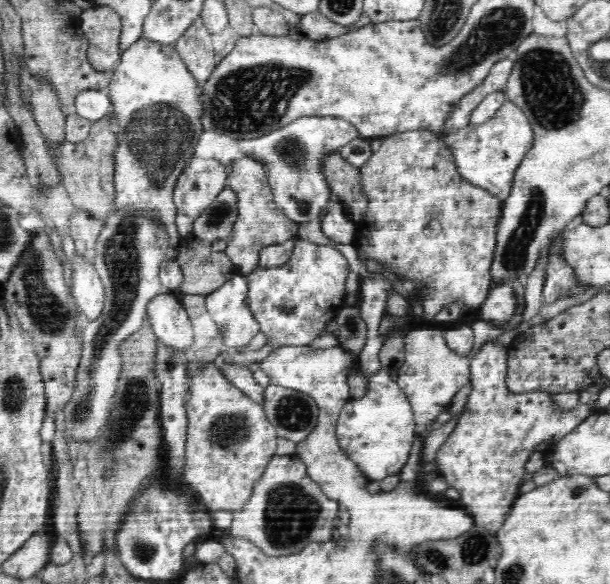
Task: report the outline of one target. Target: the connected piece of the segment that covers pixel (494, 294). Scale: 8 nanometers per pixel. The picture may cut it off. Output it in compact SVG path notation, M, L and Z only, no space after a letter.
M500 281L490 290L479 309L478 319L503 326L510 321L516 310L516 295L510 281Z

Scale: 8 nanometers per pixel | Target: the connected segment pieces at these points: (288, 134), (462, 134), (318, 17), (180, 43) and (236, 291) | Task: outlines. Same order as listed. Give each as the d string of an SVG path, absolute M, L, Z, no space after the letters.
M300 116L264 136L238 139L238 147L266 162L275 204L287 219L304 224L323 214L322 208L327 206L330 190L333 190L325 176L324 160L360 136L353 123L344 117Z
M507 100L492 117L481 124L469 123L458 129L450 129L443 134L443 142L450 148L456 169L463 180L504 202L513 188L518 165L532 148L534 133L524 111Z
M314 10L314 12L302 14L302 18L300 18L300 22L298 22L295 29L308 38L328 40L328 38L336 38L336 36L342 36L342 34L346 34L347 32L358 30L370 23L371 20L366 13L363 13L360 20L357 20L354 24L344 26L328 20L318 10Z
M198 19L174 43L174 48L196 83L206 82L217 65L211 35L212 33L204 26L204 23Z
M234 275L220 288L205 295L205 306L219 330L225 349L234 351L250 344L260 332L257 318L246 303L248 283L246 275Z

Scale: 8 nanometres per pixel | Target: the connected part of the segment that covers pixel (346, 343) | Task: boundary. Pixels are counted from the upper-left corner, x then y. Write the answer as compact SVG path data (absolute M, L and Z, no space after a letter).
M346 305L336 316L338 345L348 349L358 362L367 340L367 326L357 305Z

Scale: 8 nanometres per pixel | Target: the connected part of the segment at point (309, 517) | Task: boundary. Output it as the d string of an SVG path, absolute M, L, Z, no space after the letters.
M297 454L275 455L251 488L251 494L238 512L234 512L229 532L248 537L266 556L282 556L306 548L311 541L328 541L334 532L339 502L325 495L321 486L308 475L304 461Z

